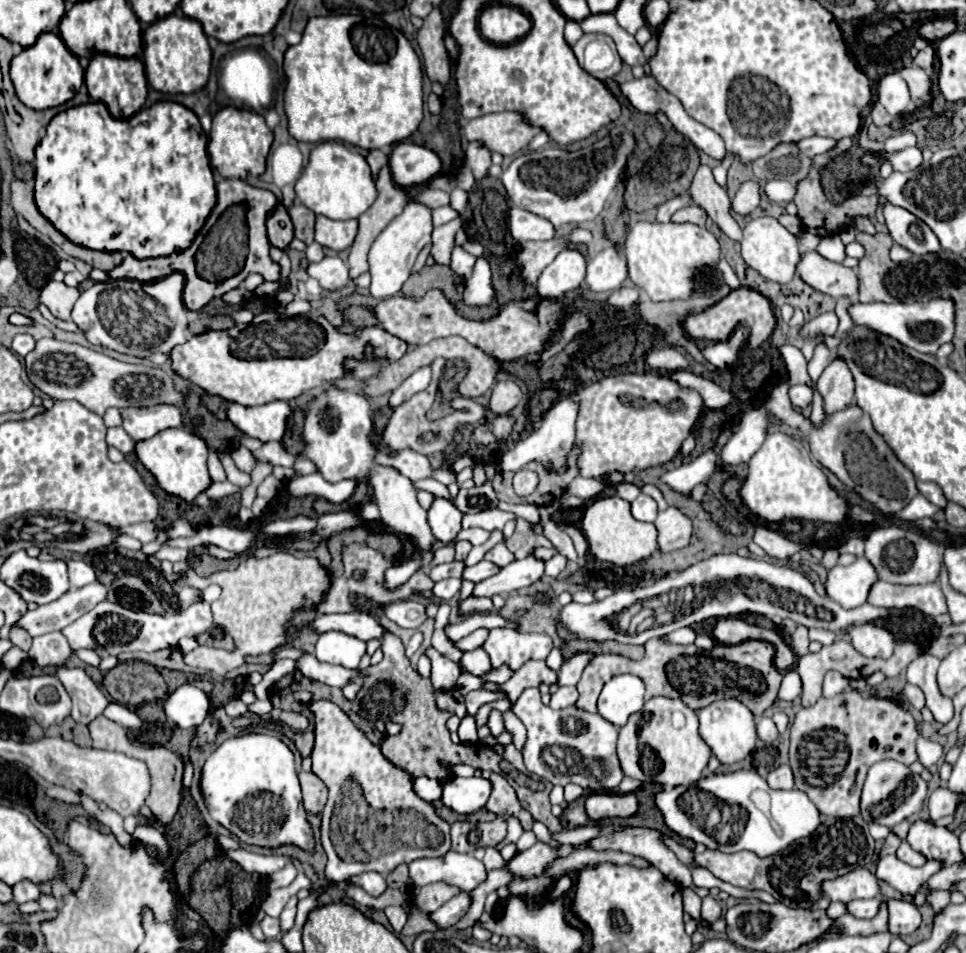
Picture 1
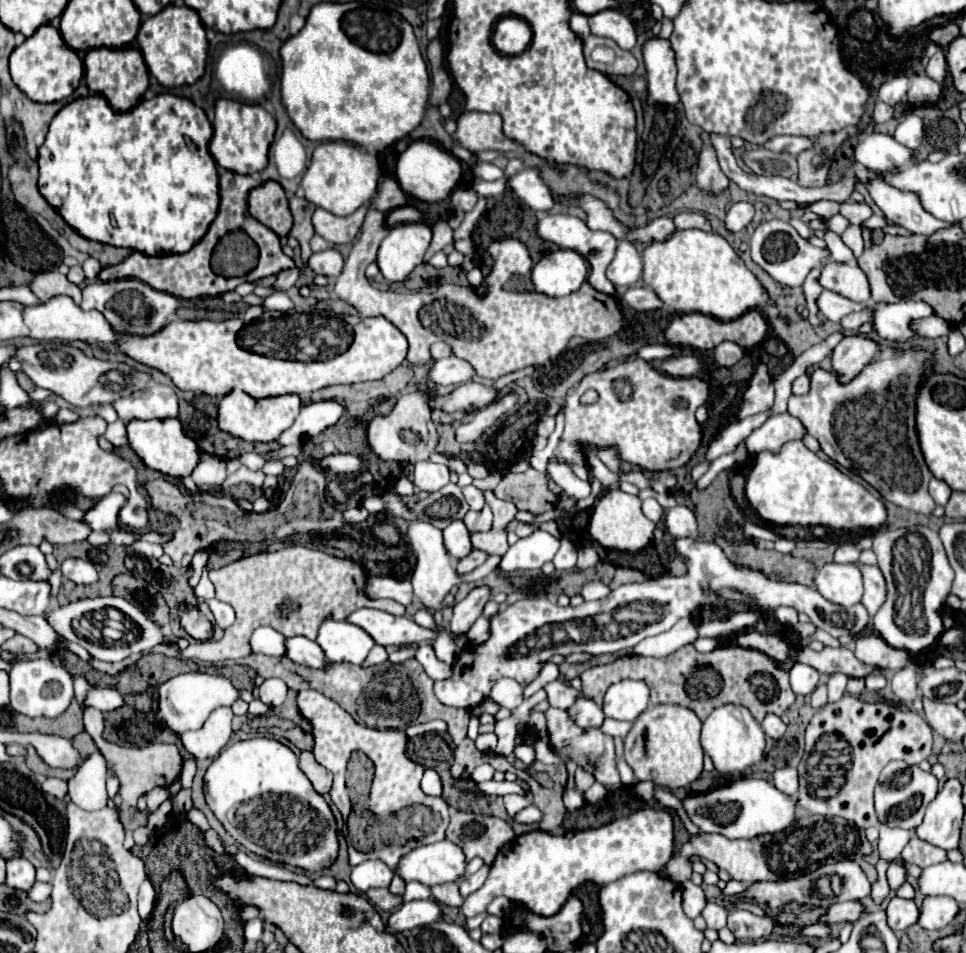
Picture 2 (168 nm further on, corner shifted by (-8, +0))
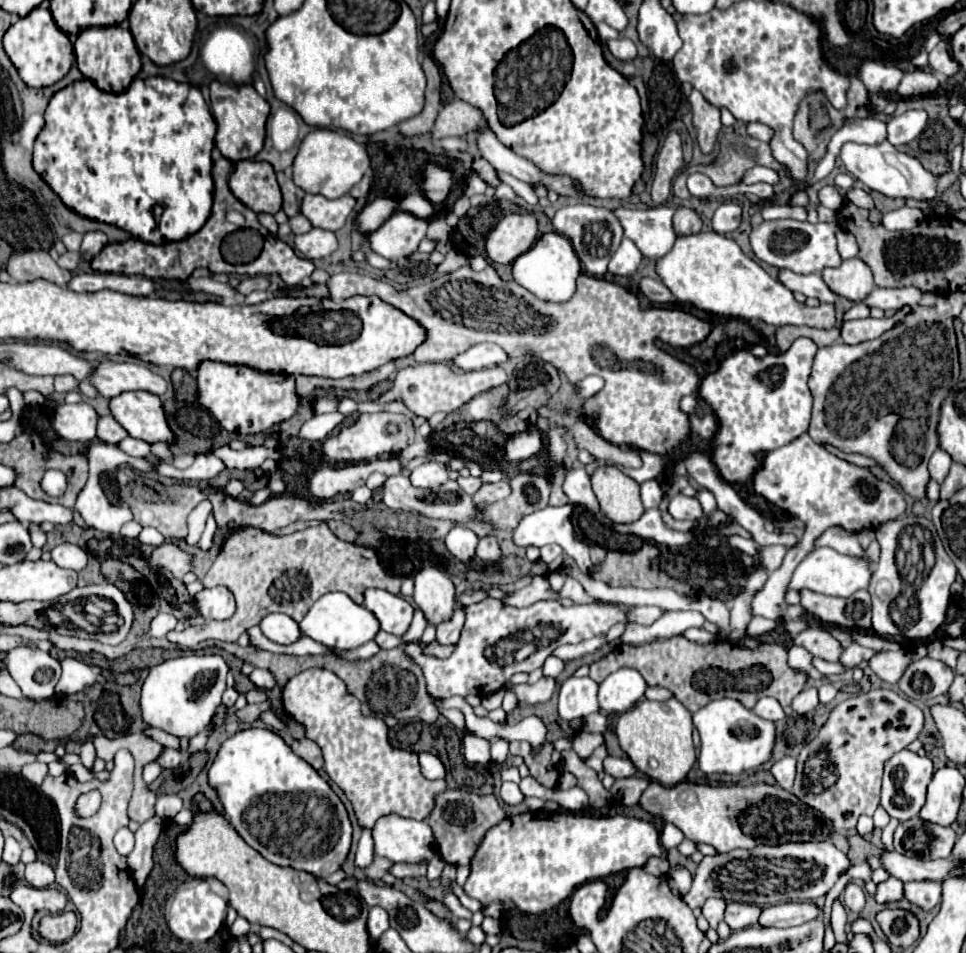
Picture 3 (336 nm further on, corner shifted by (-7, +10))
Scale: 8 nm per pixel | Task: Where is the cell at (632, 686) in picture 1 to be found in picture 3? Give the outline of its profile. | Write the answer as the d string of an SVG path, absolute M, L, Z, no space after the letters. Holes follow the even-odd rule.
M619 669L599 685L599 705L605 711L623 713L643 697L645 689L647 683L639 671Z

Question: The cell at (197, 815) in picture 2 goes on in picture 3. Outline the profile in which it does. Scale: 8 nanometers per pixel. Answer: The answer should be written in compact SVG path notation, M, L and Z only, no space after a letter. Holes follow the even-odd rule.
M159 795L159 797L157 797L155 813L157 813L161 819L165 819L165 821L173 819L173 815L175 815L179 809L181 809L181 799L179 799L177 795Z

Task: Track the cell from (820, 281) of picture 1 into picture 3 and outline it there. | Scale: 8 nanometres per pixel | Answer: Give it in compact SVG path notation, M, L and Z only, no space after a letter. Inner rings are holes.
M859 257L843 261L843 265L839 269L825 269L823 281L835 295L839 295L851 303L859 303L875 287L869 265L863 263Z

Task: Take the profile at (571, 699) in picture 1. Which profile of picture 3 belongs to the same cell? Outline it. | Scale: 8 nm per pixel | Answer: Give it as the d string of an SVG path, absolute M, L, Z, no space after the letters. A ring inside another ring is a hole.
M541 677L537 683L523 683L523 685L513 687L519 707L547 703L551 699L553 691L555 691L555 679L551 679L551 677Z

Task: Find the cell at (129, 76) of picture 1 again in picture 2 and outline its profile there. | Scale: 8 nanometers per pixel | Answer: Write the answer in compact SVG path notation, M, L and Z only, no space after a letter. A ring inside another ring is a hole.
M100 47L88 51L84 57L84 79L88 89L108 99L114 111L130 111L132 107L136 107L150 85L150 75L144 57L138 49L132 47L122 47L122 49Z

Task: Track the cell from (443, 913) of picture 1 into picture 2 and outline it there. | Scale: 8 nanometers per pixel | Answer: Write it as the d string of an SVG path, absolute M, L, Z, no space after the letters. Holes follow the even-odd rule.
M432 899L408 901L408 903L402 903L396 913L392 913L388 921L388 931L390 933L410 931L418 925L430 925L438 921L444 921L444 911L436 901Z

